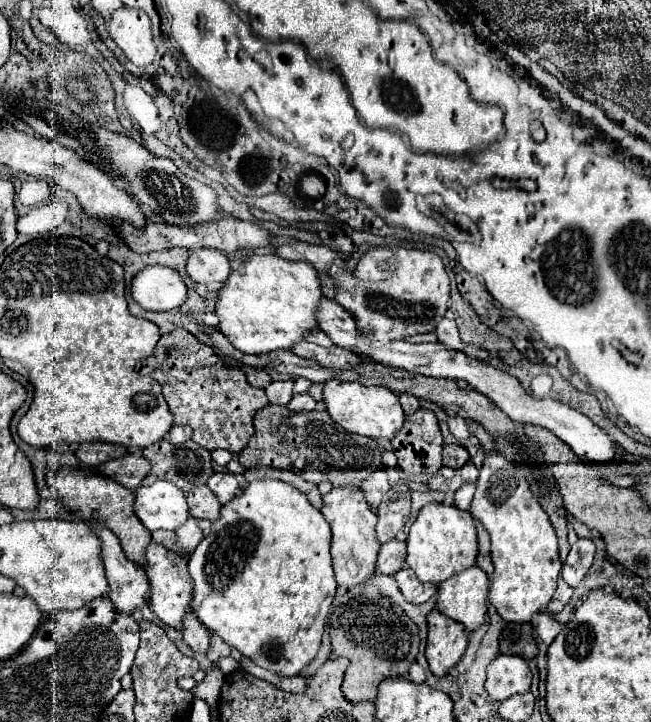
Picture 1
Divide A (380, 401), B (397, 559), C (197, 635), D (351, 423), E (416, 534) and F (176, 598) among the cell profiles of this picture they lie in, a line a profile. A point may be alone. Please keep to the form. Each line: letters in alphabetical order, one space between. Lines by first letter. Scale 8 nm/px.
A D
B
C
E
F

